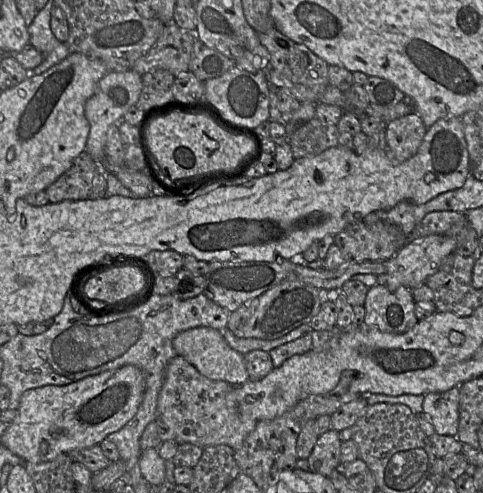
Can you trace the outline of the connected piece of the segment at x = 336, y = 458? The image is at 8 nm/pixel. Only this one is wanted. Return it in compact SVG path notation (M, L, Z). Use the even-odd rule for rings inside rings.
M333 429L319 435L307 459L309 471L329 477L332 471L341 465L341 443L339 432Z

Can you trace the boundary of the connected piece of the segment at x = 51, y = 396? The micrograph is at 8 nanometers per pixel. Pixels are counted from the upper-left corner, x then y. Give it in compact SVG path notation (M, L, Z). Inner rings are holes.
M134 365L107 370L63 386L47 385L29 389L23 393L17 416L3 433L1 443L24 461L32 463L49 462L74 449L99 445L109 434L120 430L135 416L144 391L144 374Z

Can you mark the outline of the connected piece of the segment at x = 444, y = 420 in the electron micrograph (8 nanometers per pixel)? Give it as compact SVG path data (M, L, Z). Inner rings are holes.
M459 387L424 396L423 412L430 419L436 433L456 437L459 425L459 404Z

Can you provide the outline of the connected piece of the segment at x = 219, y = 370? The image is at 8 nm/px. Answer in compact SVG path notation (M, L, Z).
M196 327L178 333L173 339L177 355L190 362L203 376L214 381L225 381L240 386L249 380L244 355L234 350L221 331L210 327Z

